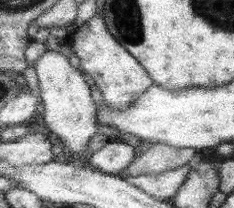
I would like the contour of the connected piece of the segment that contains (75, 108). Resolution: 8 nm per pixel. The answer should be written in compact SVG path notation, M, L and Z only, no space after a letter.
M47 50L35 64L38 73L41 96L45 104L45 115L42 117L43 128L53 133L65 143L79 160L90 162L93 151L89 152L89 144L93 136L100 134L99 103L93 98L91 84L85 80L85 71L71 64L68 56L61 51Z

